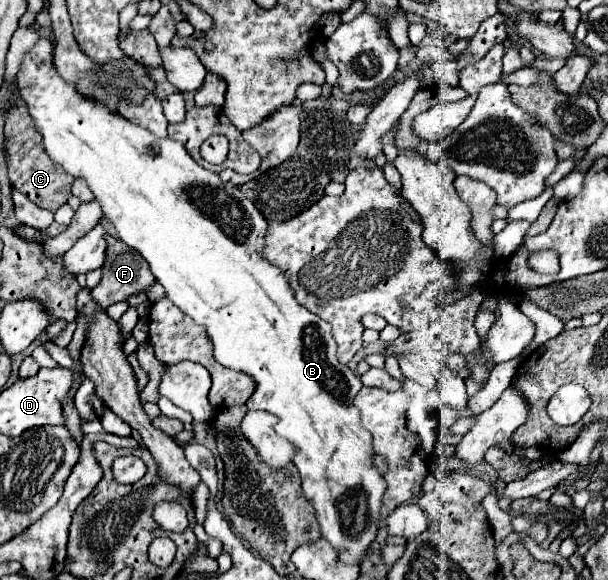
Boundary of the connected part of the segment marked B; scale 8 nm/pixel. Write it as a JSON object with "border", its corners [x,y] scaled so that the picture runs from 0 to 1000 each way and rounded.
{"border":[[[67,66],[51,90],[41,93],[38,100],[38,110],[35,110],[35,121],[28,124],[28,148],[31,148],[31,159],[44,179],[44,190],[48,197],[54,200],[64,228],[71,231],[71,248],[74,248],[74,259],[81,262],[81,269],[104,286],[107,297],[113,297],[117,303],[133,303],[143,310],[146,324],[153,328],[156,341],[166,348],[166,359],[169,359],[169,369],[179,383],[186,383],[186,390],[192,393],[192,403],[196,410],[212,421],[219,431],[225,431],[248,459],[248,469],[255,472],[258,486],[271,497],[275,503],[275,514],[298,534],[304,538],[308,545],[314,545],[324,559],[331,559],[340,572],[340,579],[347,583],[350,590],[350,610],[354,610],[354,621],[380,638],[390,638],[390,641],[403,641],[406,648],[416,652],[419,659],[419,676],[416,683],[410,686],[406,693],[406,703],[410,707],[436,707],[449,717],[459,721],[459,728],[449,734],[449,741],[456,745],[456,752],[469,755],[472,762],[482,766],[485,772],[485,786],[482,786],[482,800],[495,821],[495,852],[512,866],[515,879],[518,879],[518,890],[521,890],[521,900],[525,900],[525,910],[528,910],[528,924],[554,948],[558,955],[558,966],[564,972],[594,972],[597,962],[607,955],[607,945],[620,924],[620,914],[623,914],[623,897],[627,897],[627,872],[630,872],[630,852],[633,852],[633,828],[630,828],[630,817],[617,807],[617,776],[613,776],[613,752],[610,745],[604,745],[604,738],[594,734],[594,710],[590,703],[581,697],[584,693],[584,683],[587,676],[594,672],[594,655],[590,648],[564,631],[554,617],[554,590],[544,576],[544,559],[541,555],[528,555],[528,548],[515,538],[508,538],[505,531],[498,531],[488,517],[485,517],[485,507],[482,500],[475,497],[475,486],[472,479],[465,476],[465,469],[449,459],[446,452],[439,452],[439,445],[433,441],[433,424],[436,424],[436,397],[439,397],[439,383],[436,376],[429,372],[429,366],[413,352],[413,345],[403,341],[403,334],[383,321],[383,317],[373,317],[373,314],[363,314],[363,307],[337,290],[331,290],[311,266],[308,259],[301,255],[301,248],[291,248],[288,241],[281,238],[255,238],[248,234],[248,228],[242,228],[238,221],[229,221],[222,214],[215,214],[209,203],[196,200],[196,197],[186,197],[179,193],[169,179],[160,179],[153,172],[143,172],[137,169],[133,162],[123,159],[123,152],[117,145],[110,145],[100,131],[94,131],[94,121],[87,117],[87,86],[84,86],[84,76],[81,69]]]}

